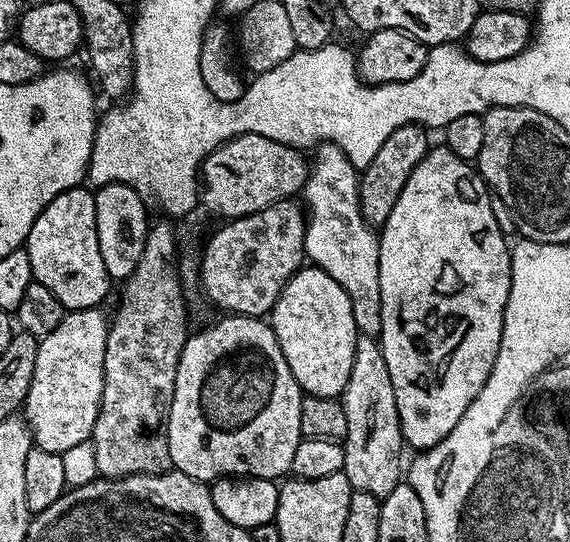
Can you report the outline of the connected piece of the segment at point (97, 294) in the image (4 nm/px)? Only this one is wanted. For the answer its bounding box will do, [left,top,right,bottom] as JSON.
[25,187,113,309]

